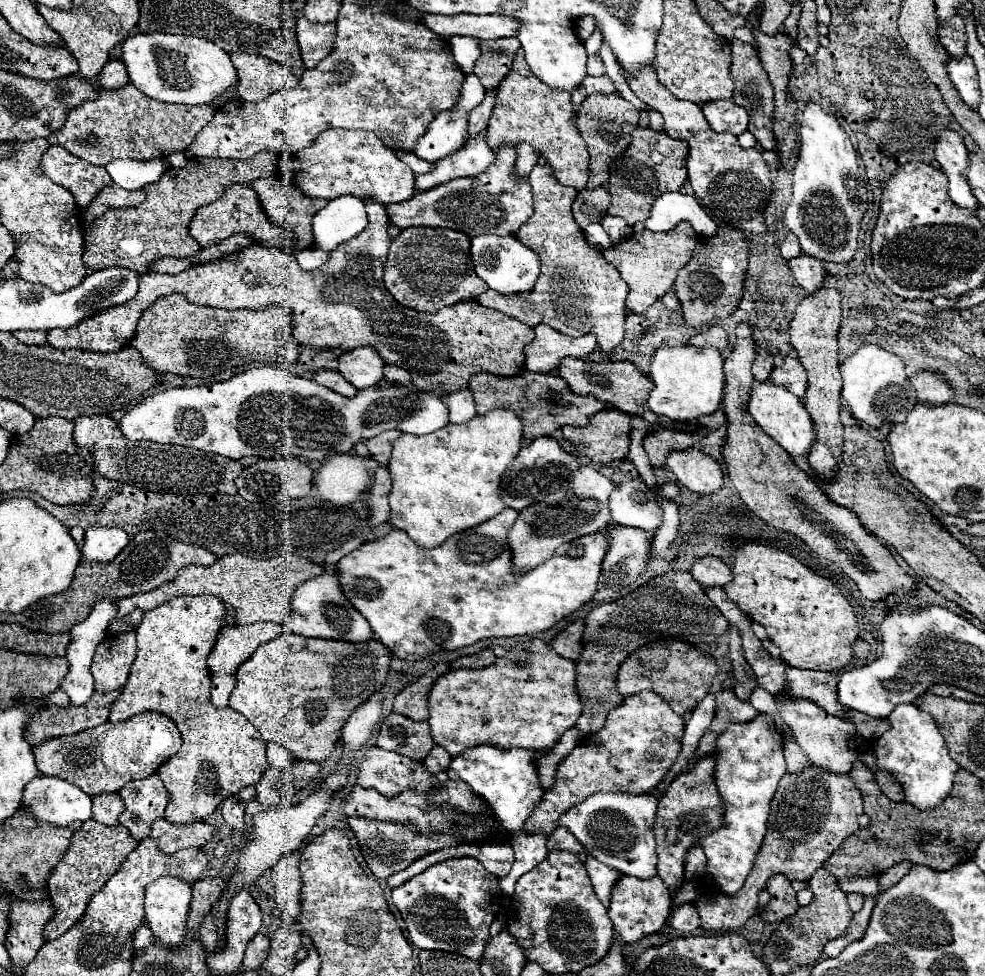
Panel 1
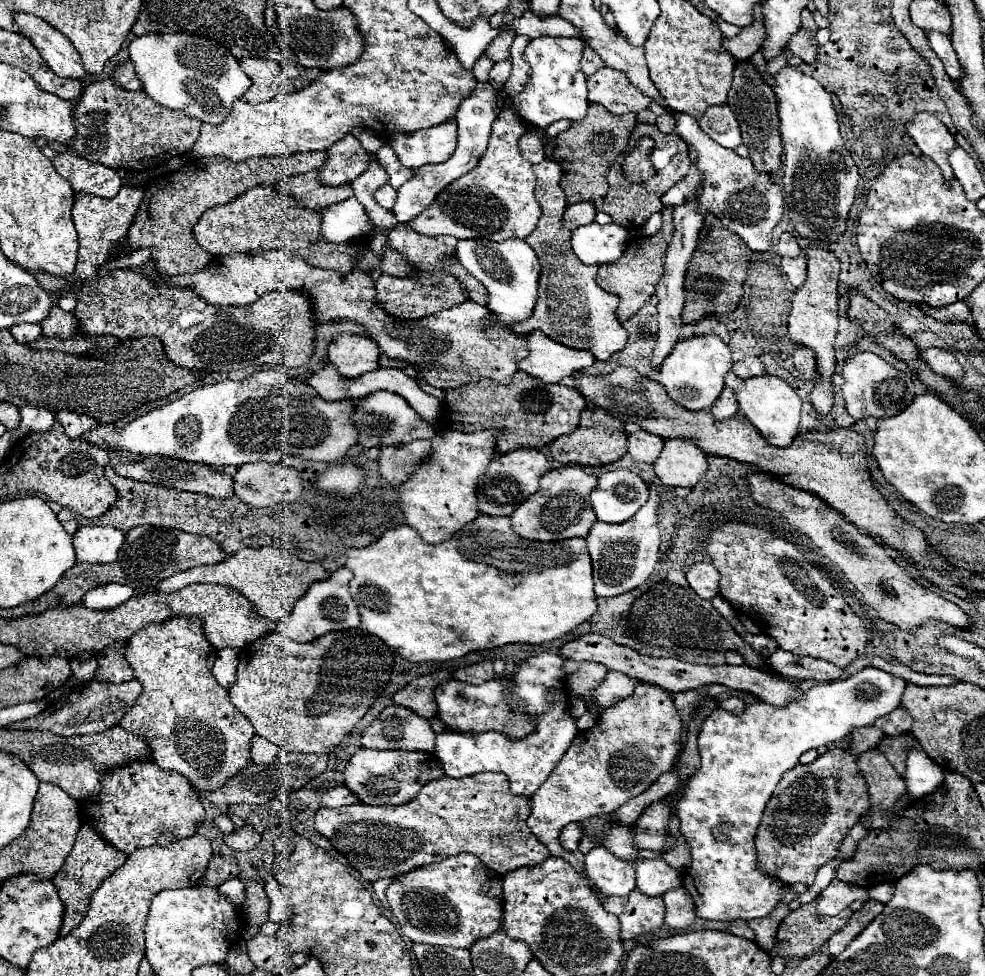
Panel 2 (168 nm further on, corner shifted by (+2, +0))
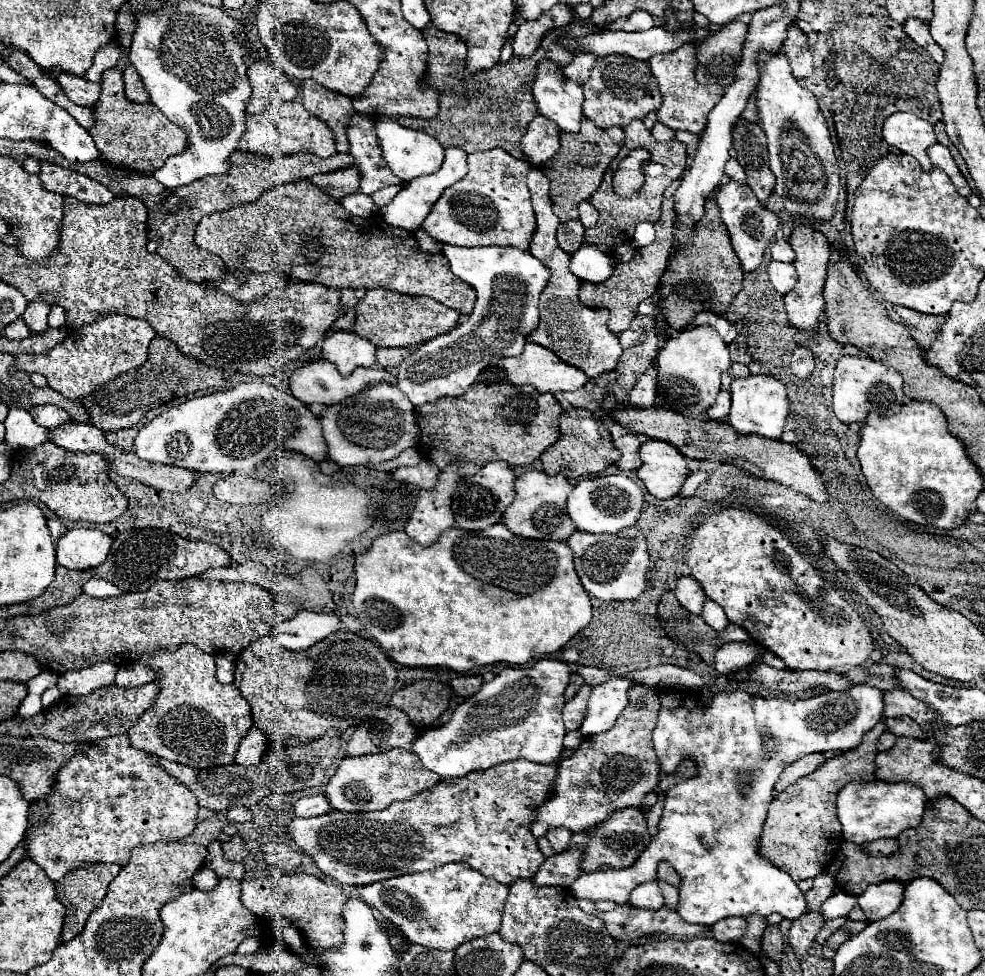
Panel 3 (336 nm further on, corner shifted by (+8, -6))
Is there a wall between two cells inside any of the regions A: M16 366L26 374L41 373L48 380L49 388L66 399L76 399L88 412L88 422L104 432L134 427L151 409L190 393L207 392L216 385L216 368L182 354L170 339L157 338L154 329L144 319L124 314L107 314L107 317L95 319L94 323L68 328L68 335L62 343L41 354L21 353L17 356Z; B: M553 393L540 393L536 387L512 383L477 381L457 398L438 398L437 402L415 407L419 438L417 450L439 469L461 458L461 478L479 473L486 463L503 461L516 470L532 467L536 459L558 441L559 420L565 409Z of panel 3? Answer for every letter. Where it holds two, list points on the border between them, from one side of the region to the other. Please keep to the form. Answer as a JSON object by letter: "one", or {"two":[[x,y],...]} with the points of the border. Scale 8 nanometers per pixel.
{"A":{"two":[[156,338],[149,343],[147,357],[143,363],[119,374],[90,394],[76,399]]},"B":"one"}

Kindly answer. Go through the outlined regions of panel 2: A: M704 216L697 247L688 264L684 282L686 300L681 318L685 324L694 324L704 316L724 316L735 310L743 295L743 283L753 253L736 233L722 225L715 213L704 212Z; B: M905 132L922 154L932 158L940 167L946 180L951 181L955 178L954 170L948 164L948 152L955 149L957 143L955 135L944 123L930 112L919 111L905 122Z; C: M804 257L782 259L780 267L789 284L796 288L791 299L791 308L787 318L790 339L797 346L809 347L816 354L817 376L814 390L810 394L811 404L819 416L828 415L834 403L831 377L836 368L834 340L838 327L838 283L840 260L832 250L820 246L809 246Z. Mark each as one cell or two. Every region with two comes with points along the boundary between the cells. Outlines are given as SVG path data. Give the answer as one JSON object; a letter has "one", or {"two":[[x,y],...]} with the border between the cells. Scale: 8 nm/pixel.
{"A":"one","B":"one","C":{"two":[[807,259],[805,281],[796,288]]}}

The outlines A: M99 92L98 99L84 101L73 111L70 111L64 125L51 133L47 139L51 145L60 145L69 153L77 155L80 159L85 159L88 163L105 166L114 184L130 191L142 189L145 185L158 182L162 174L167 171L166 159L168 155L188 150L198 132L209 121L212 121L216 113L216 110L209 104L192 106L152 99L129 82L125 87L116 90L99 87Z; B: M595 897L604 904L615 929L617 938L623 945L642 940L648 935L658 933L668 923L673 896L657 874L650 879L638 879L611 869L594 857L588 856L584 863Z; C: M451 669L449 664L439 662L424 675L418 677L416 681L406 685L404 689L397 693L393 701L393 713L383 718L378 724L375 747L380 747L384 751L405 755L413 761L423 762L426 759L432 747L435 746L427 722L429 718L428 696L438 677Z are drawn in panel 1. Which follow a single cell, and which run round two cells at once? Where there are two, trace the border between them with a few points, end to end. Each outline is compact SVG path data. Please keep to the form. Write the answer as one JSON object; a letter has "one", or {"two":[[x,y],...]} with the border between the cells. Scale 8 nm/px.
{"A":{"two":[[165,159],[157,157],[123,157],[114,158],[104,165]]},"B":{"two":[[621,874],[610,891],[610,901],[607,907]]},"C":{"two":[[393,713],[400,713],[416,721],[426,721]]}}

